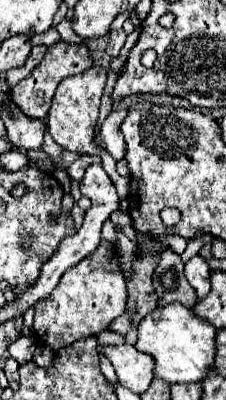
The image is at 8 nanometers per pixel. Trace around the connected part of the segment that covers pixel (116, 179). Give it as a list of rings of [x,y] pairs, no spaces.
[[[93,64],[91,68],[87,68],[81,74],[63,78],[55,90],[51,110],[47,116],[47,126],[49,126],[53,140],[59,142],[59,146],[63,146],[65,150],[101,157],[103,168],[112,179],[119,197],[127,198],[130,192],[130,178],[119,175],[116,171],[116,161],[112,156],[105,149],[101,151],[93,144],[95,124],[97,124],[97,116],[99,116],[99,102],[101,102],[105,82],[107,82],[107,70],[97,64]]]

